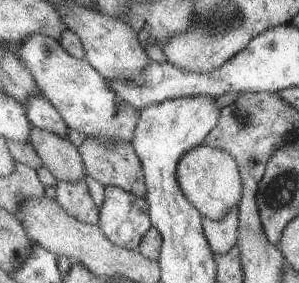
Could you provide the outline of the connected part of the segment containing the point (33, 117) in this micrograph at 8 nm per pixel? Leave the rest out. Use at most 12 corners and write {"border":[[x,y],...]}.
{"border":[[29,95],[27,120],[62,137],[68,126],[43,95]]}

